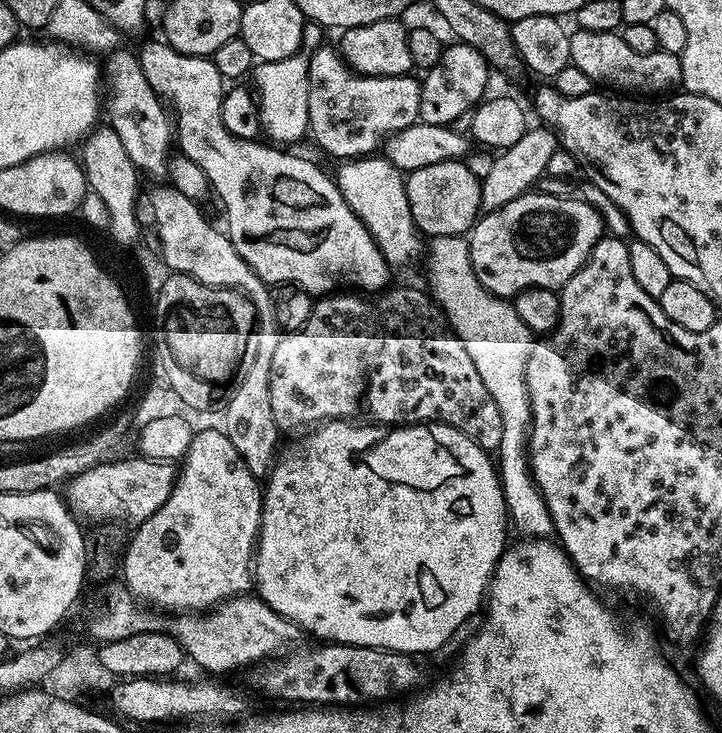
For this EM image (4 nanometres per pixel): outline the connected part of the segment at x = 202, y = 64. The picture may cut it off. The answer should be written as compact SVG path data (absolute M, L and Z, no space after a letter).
M160 38L146 41L138 48L138 55L142 74L146 74L146 82L154 86L161 101L167 102L174 113L174 140L179 151L202 166L211 191L224 203L224 212L228 215L226 231L230 242L234 250L242 254L254 274L258 274L258 278L262 278L269 286L302 288L316 298L335 293L339 284L353 284L356 287L353 289L364 294L376 294L389 287L390 265L382 250L378 250L370 230L366 230L354 210L346 206L346 198L342 198L335 179L329 173L327 176L306 157L295 156L292 153L295 151L268 142L260 144L259 139L240 140L226 130L220 113L226 82L222 74L218 74L218 66L214 66L212 59L182 54Z

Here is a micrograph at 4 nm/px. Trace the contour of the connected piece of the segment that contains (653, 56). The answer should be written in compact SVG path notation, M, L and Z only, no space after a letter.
M573 31L570 35L570 58L571 64L578 66L578 70L583 70L593 85L620 94L664 98L675 93L682 85L682 62L679 56L659 50L650 54L637 54L630 50L630 46L626 46L623 35L616 32Z

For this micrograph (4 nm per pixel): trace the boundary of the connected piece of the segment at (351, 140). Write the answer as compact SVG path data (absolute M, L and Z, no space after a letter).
M339 47L315 49L308 56L311 139L316 139L326 155L337 156L340 162L373 155L395 132L420 120L422 90L420 80L414 77L363 76L344 61Z

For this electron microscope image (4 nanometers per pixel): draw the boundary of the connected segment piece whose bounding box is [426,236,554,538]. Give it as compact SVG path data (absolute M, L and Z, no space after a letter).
M433 236L426 244L426 260L428 256L428 284L430 295L440 306L440 311L448 318L453 332L458 334L462 346L466 346L466 354L474 361L486 390L490 390L490 398L498 405L498 414L502 414L502 442L498 449L498 475L500 486L504 489L504 501L508 507L511 523L528 538L548 538L554 529L550 510L546 510L546 502L534 482L528 467L528 435L532 429L532 411L530 410L530 394L526 390L526 364L530 358L530 350L534 343L534 333L518 318L515 303L503 296L487 292L478 282L474 274L474 266L470 258L468 242L464 236Z

